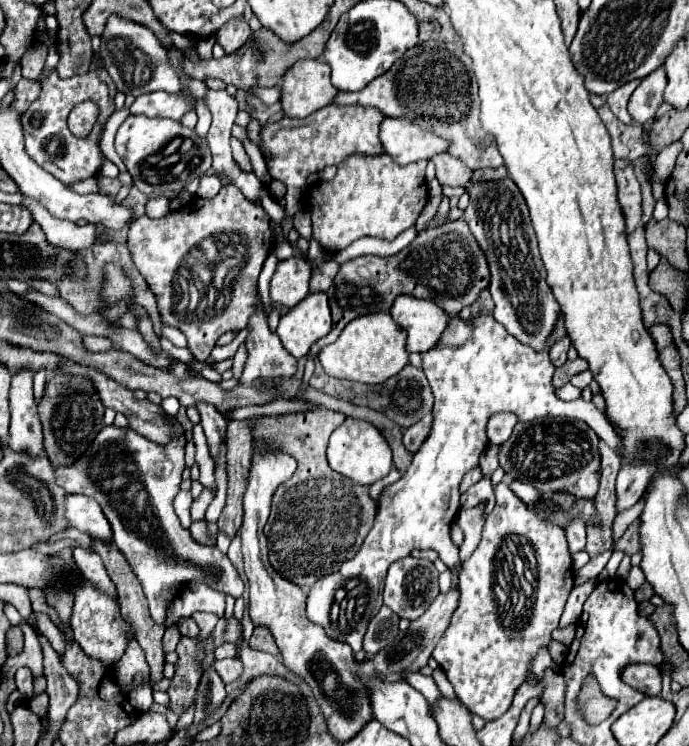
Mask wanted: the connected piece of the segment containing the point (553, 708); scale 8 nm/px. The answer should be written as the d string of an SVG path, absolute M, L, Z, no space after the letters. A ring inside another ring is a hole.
M551 669L545 671L543 683L547 685L545 693L543 693L543 705L545 705L545 725L547 727L557 727L563 721L563 713L565 713L565 691L567 691L567 683L561 675L555 675Z

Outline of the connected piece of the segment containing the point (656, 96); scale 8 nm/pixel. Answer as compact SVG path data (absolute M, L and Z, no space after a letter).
M659 67L655 73L647 75L641 81L641 85L633 91L633 95L629 99L629 113L635 121L647 123L647 121L655 119L655 113L657 113L659 105L663 103L665 85L667 85L667 77L665 77L663 67Z

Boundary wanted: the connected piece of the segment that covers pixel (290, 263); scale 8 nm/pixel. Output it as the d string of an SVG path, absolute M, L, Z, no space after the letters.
M291 257L277 263L277 271L271 279L271 299L275 303L295 307L309 293L311 267L301 257Z

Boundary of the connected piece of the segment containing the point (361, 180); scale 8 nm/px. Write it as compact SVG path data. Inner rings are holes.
M351 155L339 165L333 181L319 183L309 191L309 211L313 219L313 237L327 253L337 253L361 237L391 241L413 227L427 203L425 183L427 161L395 165L391 157Z

